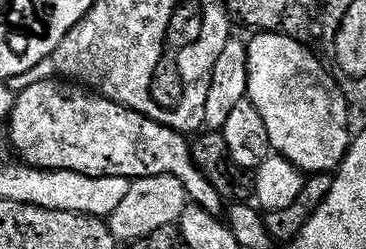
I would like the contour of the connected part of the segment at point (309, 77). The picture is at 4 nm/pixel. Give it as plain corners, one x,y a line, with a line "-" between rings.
257,31
251,41
247,41
248,49
248,94
247,99
262,114
262,122
266,122
266,134
271,151
278,156
285,156
293,166
305,174
311,172
335,173
344,155
348,152
350,135
348,136
348,112
341,93
328,81
328,72
320,65
320,60
304,44
296,41
292,34

